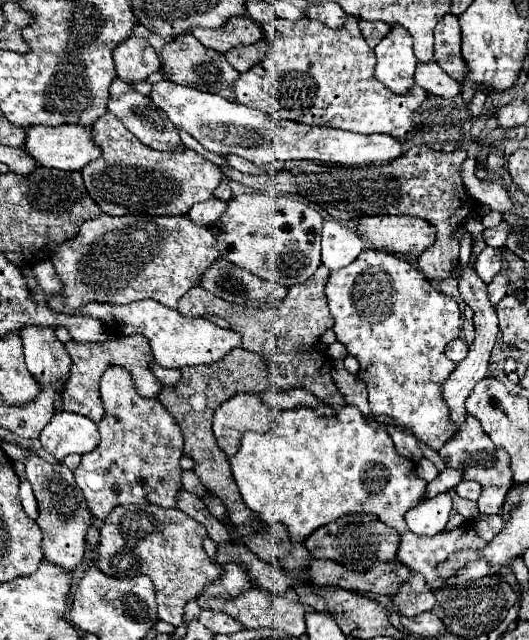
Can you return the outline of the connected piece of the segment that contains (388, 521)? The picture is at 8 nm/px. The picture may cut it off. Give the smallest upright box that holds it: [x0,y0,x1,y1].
[229,405,487,589]

